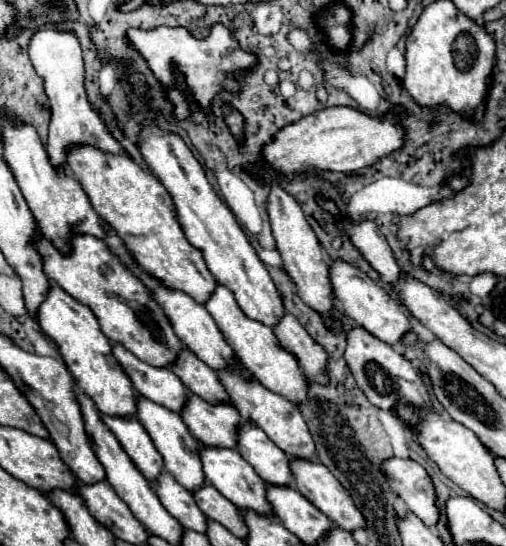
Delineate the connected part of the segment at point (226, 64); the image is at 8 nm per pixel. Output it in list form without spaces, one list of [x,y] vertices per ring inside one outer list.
[[[215,24],[211,28],[211,34],[207,40],[197,40],[185,28],[167,28],[167,26],[159,26],[155,30],[129,30],[127,36],[129,36],[131,46],[143,54],[143,58],[149,62],[149,68],[153,70],[153,74],[167,88],[167,96],[173,100],[175,116],[179,120],[187,118],[191,114],[191,110],[187,106],[185,94],[179,88],[175,88],[175,72],[171,68],[173,64],[179,64],[181,72],[185,74],[187,88],[193,92],[193,98],[199,102],[199,106],[203,110],[209,108],[209,104],[217,92],[221,92],[221,90],[237,92],[239,82],[233,76],[233,74],[237,74],[237,70],[247,70],[257,64],[257,58],[249,52],[243,52],[239,48],[237,40],[231,36],[231,32],[223,24]]]

